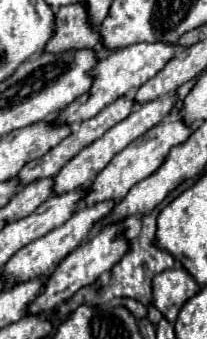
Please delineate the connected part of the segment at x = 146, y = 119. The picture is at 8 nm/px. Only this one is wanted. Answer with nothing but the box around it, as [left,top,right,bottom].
[52,93,176,195]

